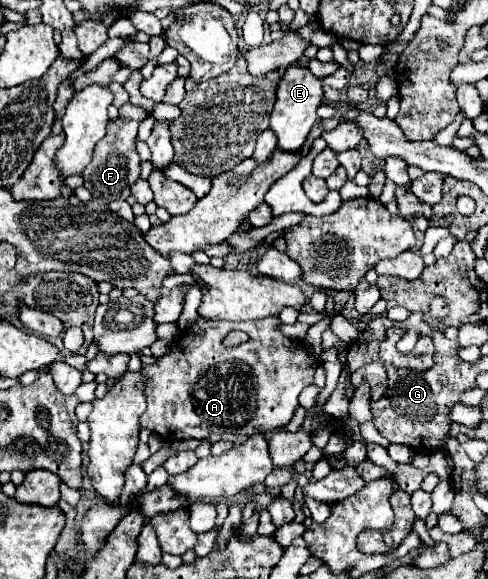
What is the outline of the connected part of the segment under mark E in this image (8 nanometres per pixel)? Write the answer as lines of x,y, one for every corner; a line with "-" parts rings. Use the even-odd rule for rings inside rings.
291,65
285,75
279,81
277,87
277,101
271,113
271,125
269,129
275,133
277,137
277,147
283,151
299,151
305,143
305,139
309,137
315,121
317,121
317,107
321,105
323,99
323,89
321,89
321,79
313,77
311,71
307,67
299,67
299,65

